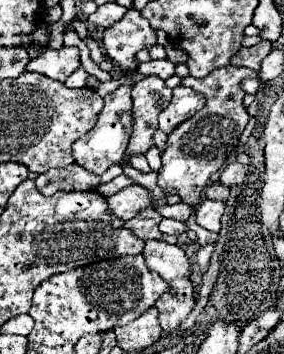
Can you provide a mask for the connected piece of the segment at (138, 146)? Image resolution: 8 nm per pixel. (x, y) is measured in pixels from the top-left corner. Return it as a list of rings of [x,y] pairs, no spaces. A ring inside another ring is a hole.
[[[145,76],[137,84],[133,84],[131,98],[133,98],[133,134],[131,134],[131,140],[129,140],[129,146],[127,146],[127,154],[125,154],[123,162],[121,162],[121,166],[129,164],[127,158],[131,154],[145,154],[153,146],[153,132],[157,130],[157,116],[163,110],[163,106],[167,106],[171,102],[171,88],[167,88],[165,80],[161,80],[161,78]]]

